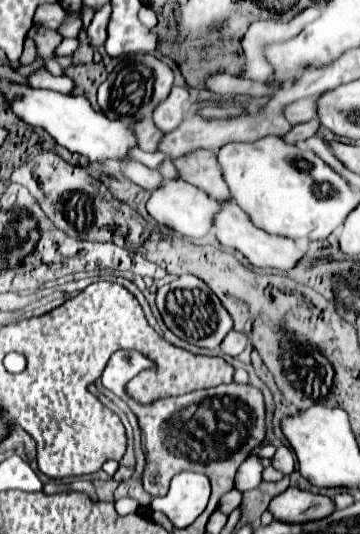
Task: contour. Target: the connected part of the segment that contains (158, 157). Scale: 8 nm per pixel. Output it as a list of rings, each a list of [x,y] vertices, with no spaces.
[[[131,148],[131,160],[137,160],[149,168],[159,168],[163,158],[167,158],[167,156],[163,156],[161,152],[143,152],[139,148]]]

